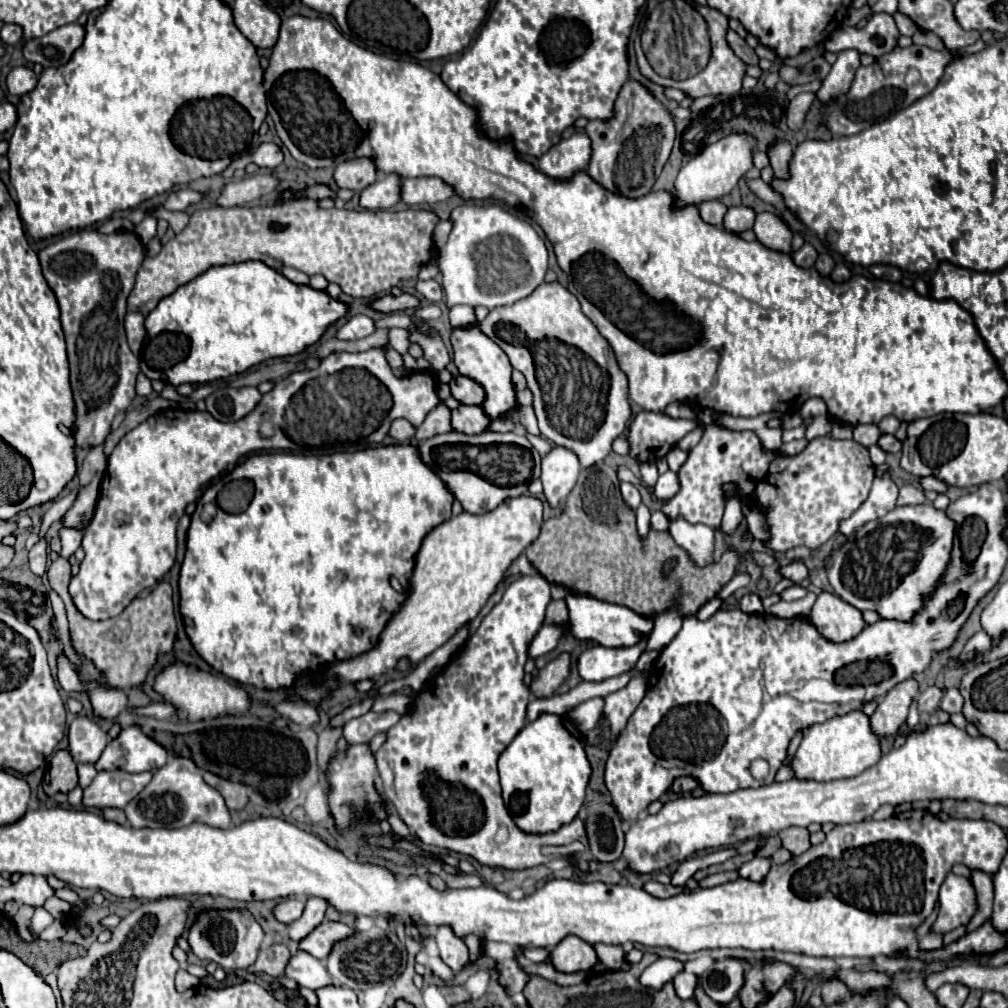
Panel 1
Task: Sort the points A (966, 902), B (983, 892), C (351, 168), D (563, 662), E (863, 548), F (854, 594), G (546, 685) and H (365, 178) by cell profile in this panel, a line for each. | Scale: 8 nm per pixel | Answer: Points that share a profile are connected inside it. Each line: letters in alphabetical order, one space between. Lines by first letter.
A
B
C H
D G
E F

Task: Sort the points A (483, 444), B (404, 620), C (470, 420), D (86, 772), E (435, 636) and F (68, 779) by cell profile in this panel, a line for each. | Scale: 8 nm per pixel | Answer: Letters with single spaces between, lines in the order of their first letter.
A
B E
C
D
F

